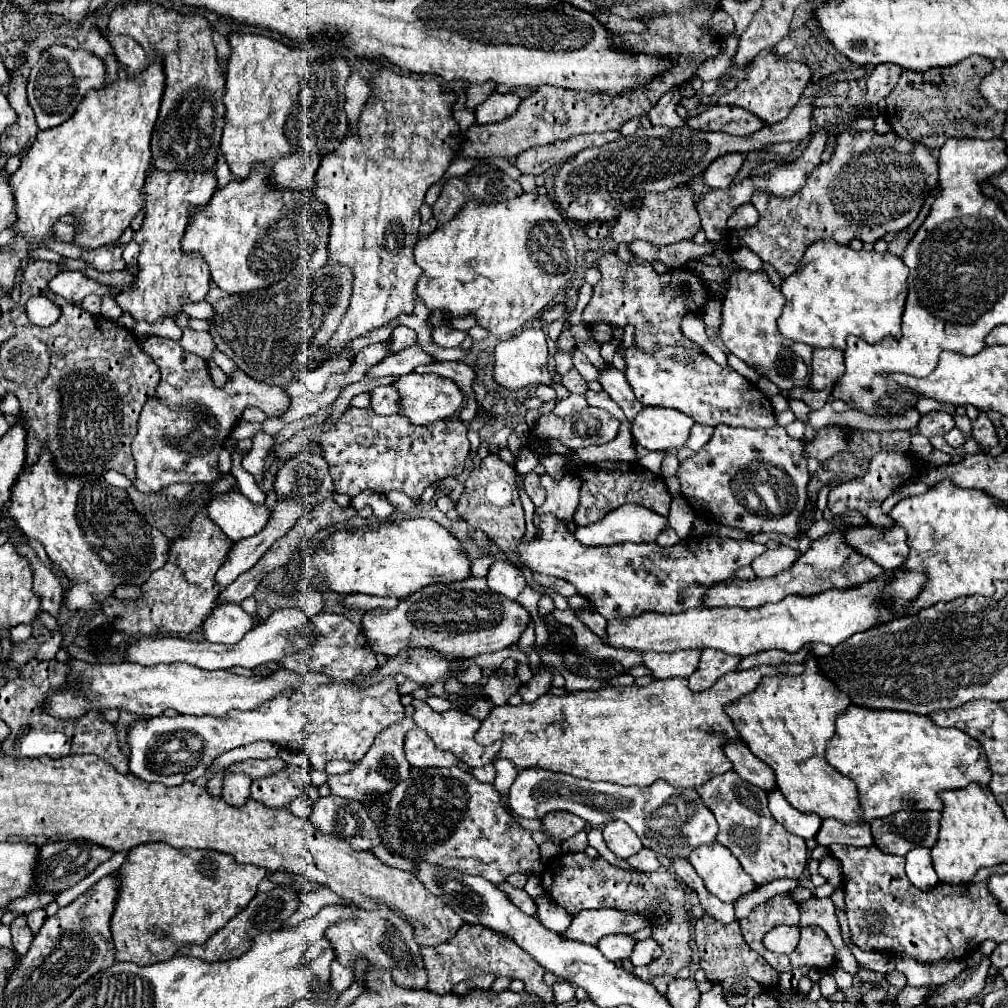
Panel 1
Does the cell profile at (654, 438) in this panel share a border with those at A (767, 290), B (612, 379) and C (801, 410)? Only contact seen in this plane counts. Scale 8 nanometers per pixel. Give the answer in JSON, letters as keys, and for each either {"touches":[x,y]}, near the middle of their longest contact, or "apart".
{"A":"apart","B":{"touches":[635,414]},"C":"apart"}

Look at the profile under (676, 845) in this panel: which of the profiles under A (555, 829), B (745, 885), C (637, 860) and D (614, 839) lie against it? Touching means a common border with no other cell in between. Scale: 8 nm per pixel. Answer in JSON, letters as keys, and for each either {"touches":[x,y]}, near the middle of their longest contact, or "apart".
{"A":{"touches":[568,811]},"B":{"touches":[699,846]},"C":{"touches":[651,849]},"D":{"touches":[629,826]}}

